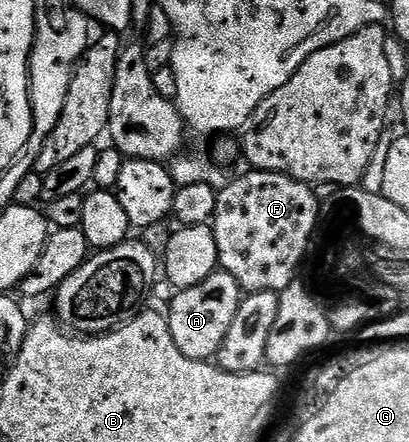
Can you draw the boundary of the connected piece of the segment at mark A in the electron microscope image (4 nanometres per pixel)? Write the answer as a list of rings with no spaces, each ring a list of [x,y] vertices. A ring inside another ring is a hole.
[[[217,271],[197,287],[180,289],[174,295],[176,297],[171,301],[171,310],[166,310],[165,316],[169,331],[173,335],[173,343],[181,347],[181,355],[194,361],[206,362],[218,358],[219,349],[229,335],[233,321],[237,319],[245,296],[245,291],[239,286],[237,279],[233,279],[233,275]]]

